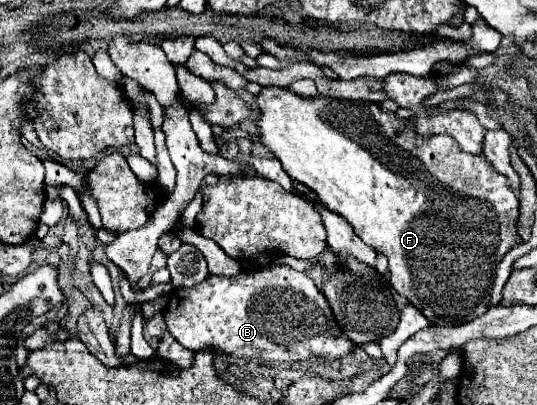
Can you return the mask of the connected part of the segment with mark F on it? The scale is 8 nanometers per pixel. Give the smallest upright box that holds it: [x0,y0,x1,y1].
[256,85,518,327]

